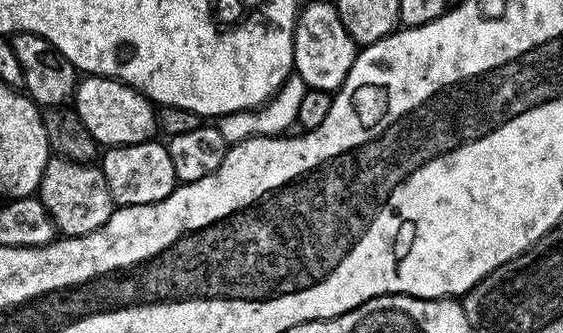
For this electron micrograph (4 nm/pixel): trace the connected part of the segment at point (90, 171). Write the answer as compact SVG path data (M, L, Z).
M66 158L48 160L37 195L39 201L49 210L56 229L64 237L84 236L105 226L111 215L117 210L103 169L94 163L82 164Z

